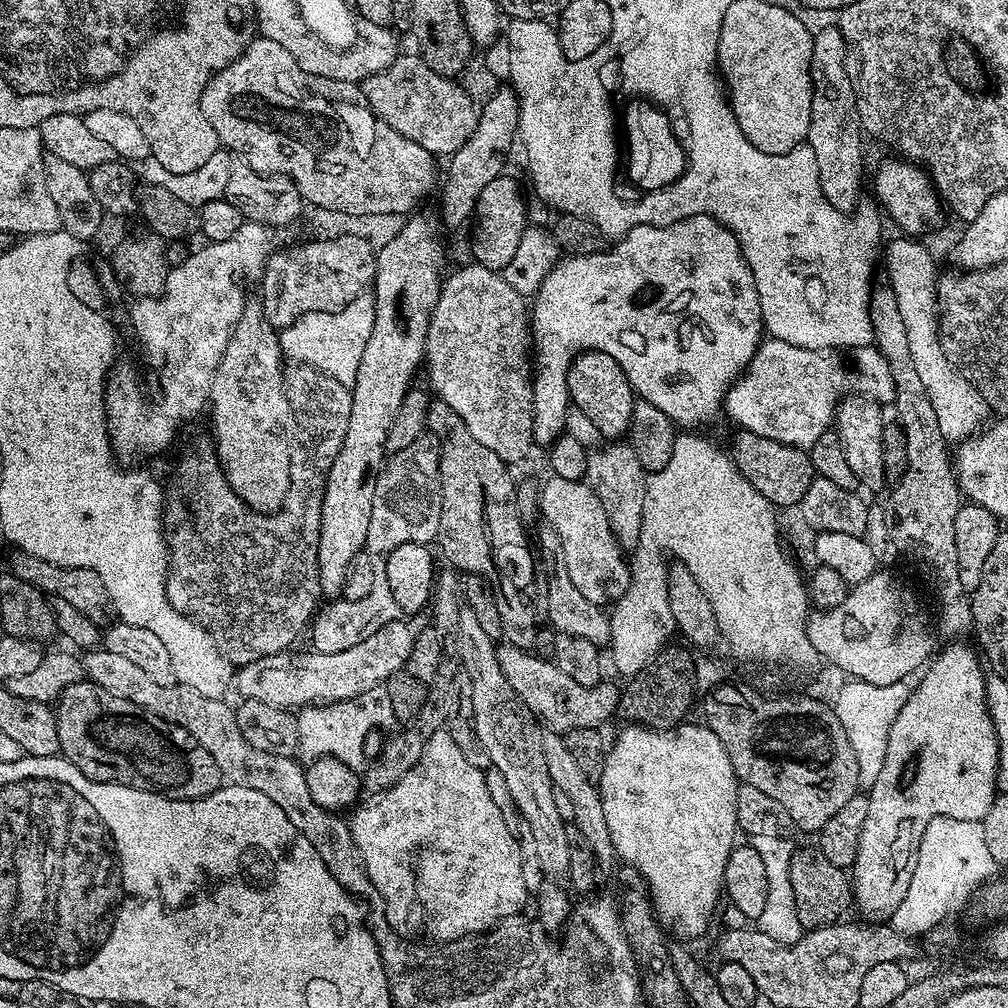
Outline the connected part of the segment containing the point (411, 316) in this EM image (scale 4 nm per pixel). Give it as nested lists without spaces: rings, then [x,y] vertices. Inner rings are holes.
[[[412,214],[403,221],[404,225],[385,242],[379,245],[376,252],[376,279],[374,281],[374,289],[376,288],[376,296],[374,295],[374,330],[370,330],[370,338],[366,341],[366,350],[362,350],[362,362],[358,362],[358,374],[356,381],[351,384],[352,401],[350,402],[350,422],[346,430],[346,438],[342,438],[342,450],[338,450],[338,458],[334,458],[334,466],[330,466],[330,474],[328,481],[324,487],[324,491],[320,498],[320,538],[318,552],[318,578],[320,579],[320,591],[325,597],[336,598],[344,591],[344,583],[346,582],[346,574],[350,570],[350,566],[354,562],[354,558],[359,552],[365,551],[368,542],[368,531],[370,530],[370,510],[374,510],[374,486],[376,485],[376,475],[386,459],[386,434],[390,430],[390,426],[394,422],[394,418],[398,414],[398,406],[402,406],[402,398],[406,398],[408,389],[413,387],[414,380],[412,375],[416,372],[416,367],[421,367],[424,360],[424,347],[426,346],[426,338],[428,337],[428,327],[430,326],[430,318],[434,306],[440,297],[440,289],[442,287],[442,275],[440,276],[440,267],[444,264],[444,248],[440,245],[441,229],[431,224],[424,216],[416,216]]]

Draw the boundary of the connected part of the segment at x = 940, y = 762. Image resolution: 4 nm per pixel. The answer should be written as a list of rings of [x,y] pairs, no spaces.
[[[964,642],[949,643],[952,645],[941,652],[939,649],[927,665],[929,668],[923,669],[920,685],[909,691],[898,718],[894,718],[894,726],[890,726],[882,770],[878,770],[878,778],[874,778],[866,792],[866,822],[862,822],[862,834],[858,834],[858,854],[850,869],[850,879],[855,907],[860,907],[868,915],[865,917],[876,922],[891,917],[892,912],[902,906],[902,898],[906,898],[906,890],[910,890],[918,846],[930,821],[944,813],[955,813],[956,804],[960,804],[961,820],[983,821],[992,799],[998,795],[1000,741],[985,696],[986,672],[977,649],[960,643]]]

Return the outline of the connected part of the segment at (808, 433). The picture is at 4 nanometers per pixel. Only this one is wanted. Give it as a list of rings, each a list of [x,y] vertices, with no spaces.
[[[768,338],[757,347],[748,367],[728,389],[723,411],[747,432],[808,450],[823,432],[829,431],[840,401],[849,394],[871,396],[884,406],[895,401],[890,362],[872,344],[843,352],[834,348],[803,348]]]

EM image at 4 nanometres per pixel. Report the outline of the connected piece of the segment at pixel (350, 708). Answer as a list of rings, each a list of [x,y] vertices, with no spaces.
[[[379,686],[366,690],[349,700],[336,703],[317,704],[302,707],[296,716],[298,726],[299,755],[311,762],[323,756],[338,758],[338,762],[346,762],[346,766],[360,770],[369,763],[368,735],[383,724],[397,723],[394,710],[390,706],[390,698],[384,687]]]

